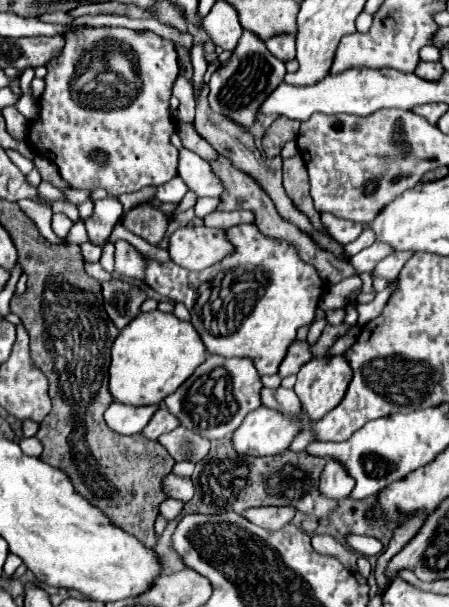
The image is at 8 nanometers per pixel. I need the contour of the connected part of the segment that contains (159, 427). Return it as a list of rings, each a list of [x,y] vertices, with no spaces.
[[[160,406],[160,410],[152,416],[148,426],[142,430],[142,436],[148,440],[158,440],[162,434],[174,430],[176,426],[180,426],[180,422],[166,410],[166,406]]]

